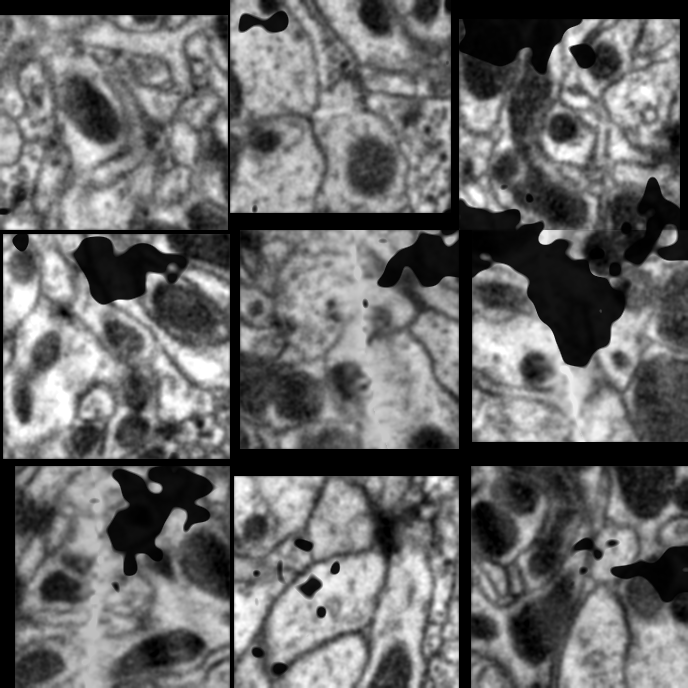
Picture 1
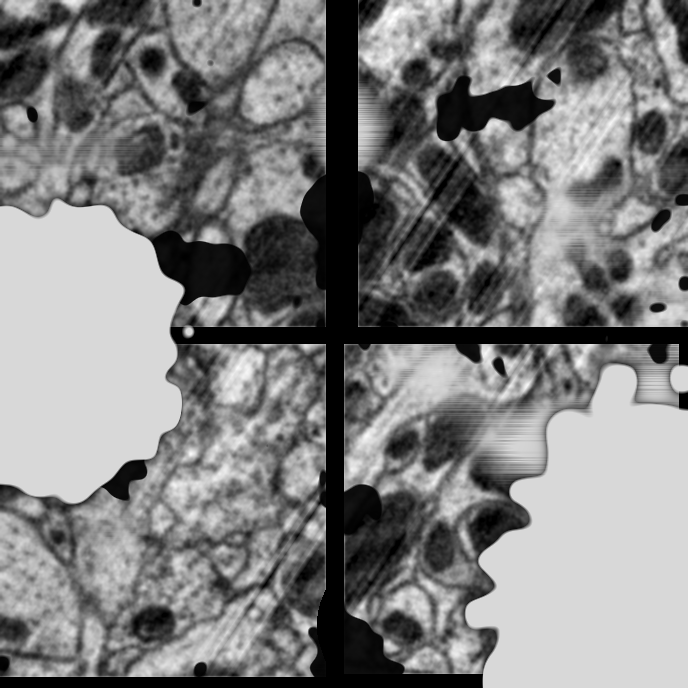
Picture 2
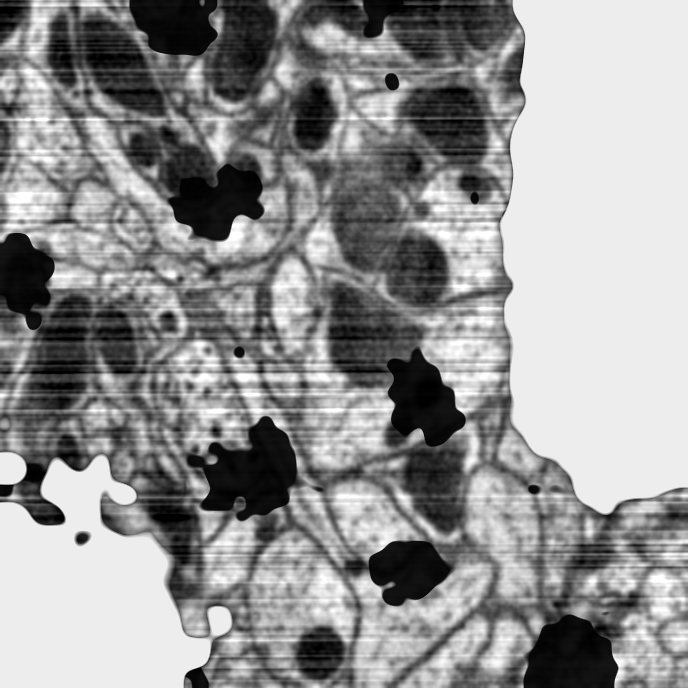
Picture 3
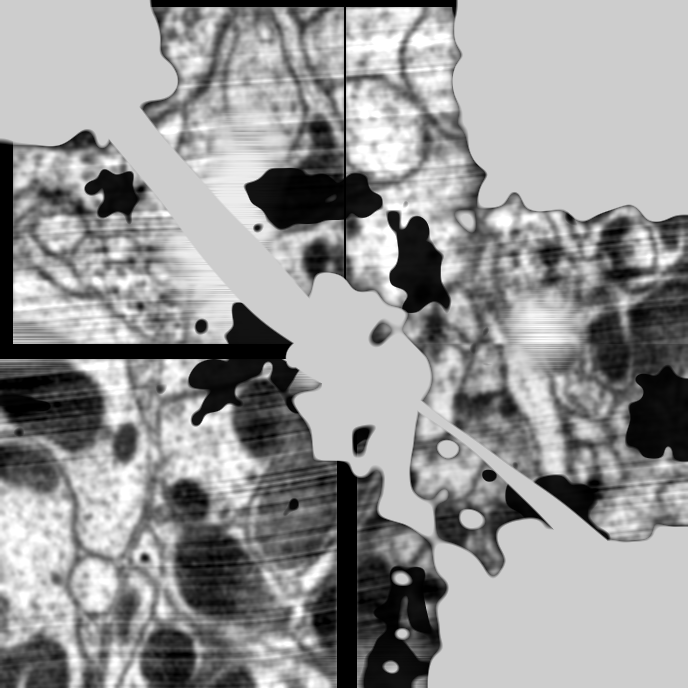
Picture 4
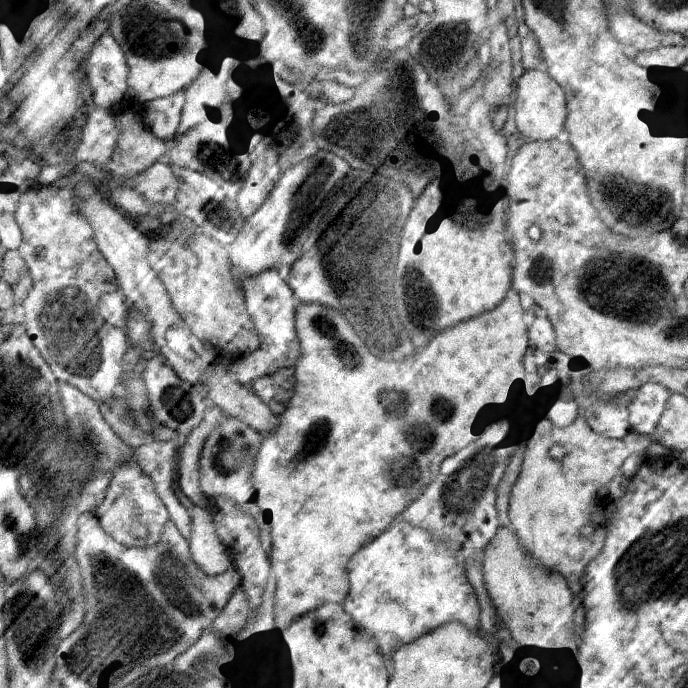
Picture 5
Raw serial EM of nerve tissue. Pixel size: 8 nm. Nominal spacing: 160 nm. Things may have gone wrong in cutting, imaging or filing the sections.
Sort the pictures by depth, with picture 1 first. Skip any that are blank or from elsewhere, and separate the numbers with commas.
1, 2, 3, 4, 5

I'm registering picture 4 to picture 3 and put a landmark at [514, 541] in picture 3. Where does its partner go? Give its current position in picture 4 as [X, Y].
[252, 94]

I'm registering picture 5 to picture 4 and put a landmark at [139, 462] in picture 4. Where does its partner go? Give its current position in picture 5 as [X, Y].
[526, 242]

